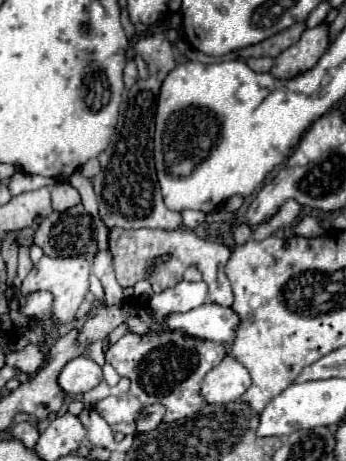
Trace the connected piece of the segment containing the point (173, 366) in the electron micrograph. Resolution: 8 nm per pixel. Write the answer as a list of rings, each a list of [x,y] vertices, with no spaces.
[[[155,330],[143,336],[127,332],[123,338],[109,346],[105,358],[121,376],[131,380],[131,388],[123,396],[103,398],[97,402],[95,410],[105,418],[113,432],[123,434],[135,434],[137,414],[151,404],[165,406],[163,422],[175,422],[179,418],[193,416],[205,406],[201,396],[201,380],[223,360],[223,356],[223,344],[211,340],[201,340],[171,330]]]

